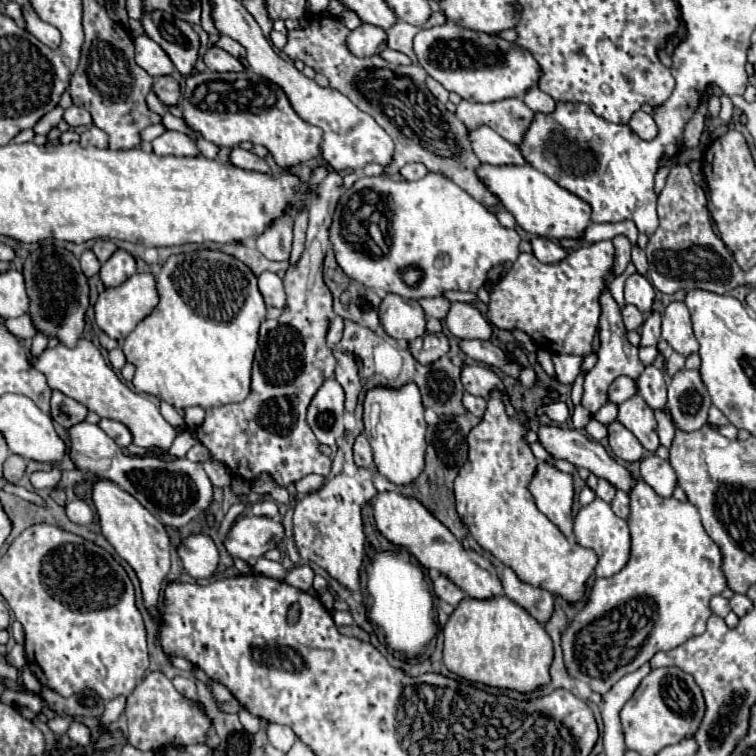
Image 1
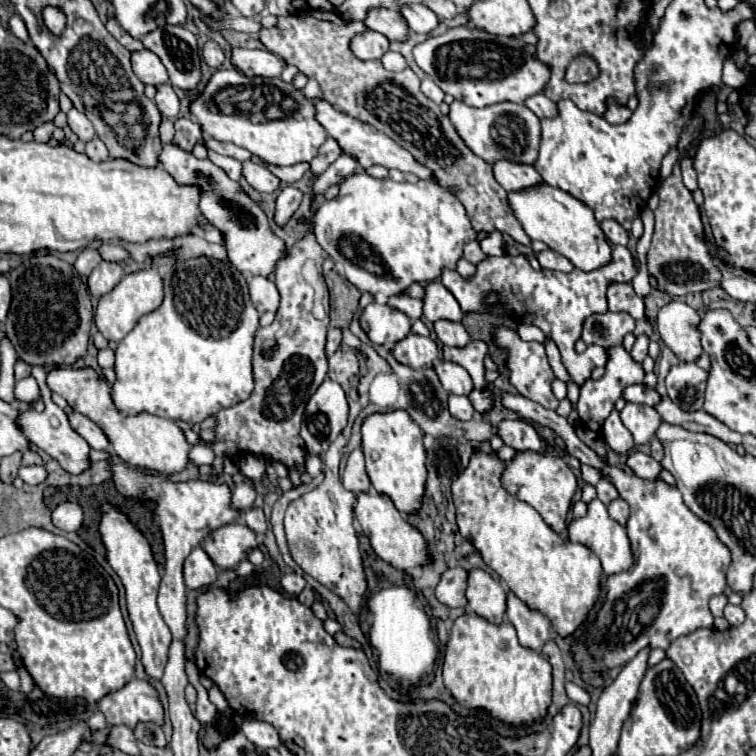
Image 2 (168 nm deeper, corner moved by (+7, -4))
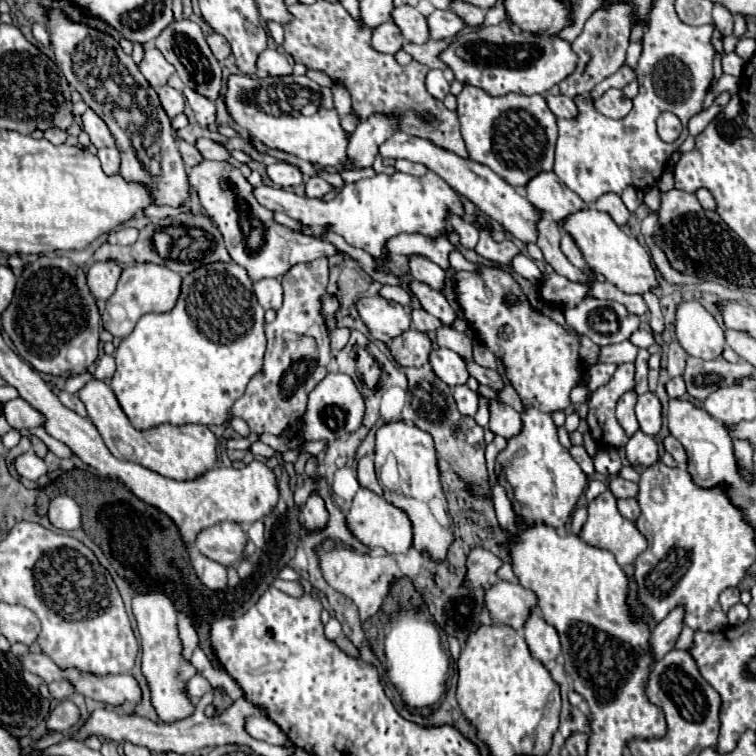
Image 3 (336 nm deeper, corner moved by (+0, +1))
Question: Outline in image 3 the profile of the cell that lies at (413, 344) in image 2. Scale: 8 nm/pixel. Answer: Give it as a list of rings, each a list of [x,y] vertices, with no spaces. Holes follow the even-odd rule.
[[[407,330],[389,344],[389,350],[401,366],[423,366],[429,362],[431,340],[419,330]]]

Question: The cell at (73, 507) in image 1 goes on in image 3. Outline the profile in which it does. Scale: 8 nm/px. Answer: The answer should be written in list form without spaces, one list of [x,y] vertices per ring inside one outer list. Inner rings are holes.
[[[57,496],[51,500],[47,510],[49,522],[59,530],[77,530],[81,528],[81,510],[71,496]]]

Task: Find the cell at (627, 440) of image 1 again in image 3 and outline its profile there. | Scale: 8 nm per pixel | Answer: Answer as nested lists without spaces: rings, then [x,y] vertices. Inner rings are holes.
[[[633,390],[623,394],[617,402],[617,420],[627,432],[627,436],[633,436],[639,430],[639,422],[635,418],[635,402],[637,402],[637,394]]]

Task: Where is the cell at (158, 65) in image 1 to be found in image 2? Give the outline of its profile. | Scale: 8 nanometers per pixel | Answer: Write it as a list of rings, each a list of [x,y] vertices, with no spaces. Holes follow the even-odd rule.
[[[142,49],[142,51],[134,51],[132,53],[132,69],[136,73],[136,77],[144,83],[144,85],[162,85],[168,83],[168,73],[166,67],[160,63],[160,59],[156,55],[152,55],[152,51]]]

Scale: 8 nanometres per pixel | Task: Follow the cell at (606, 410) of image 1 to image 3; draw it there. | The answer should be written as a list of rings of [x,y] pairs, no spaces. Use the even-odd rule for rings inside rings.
[[[645,348],[639,350],[635,360],[635,392],[637,394],[647,392],[647,360],[649,360],[649,352]]]

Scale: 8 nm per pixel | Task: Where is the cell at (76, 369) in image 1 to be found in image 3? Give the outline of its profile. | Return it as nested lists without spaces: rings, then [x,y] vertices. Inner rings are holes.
[[[91,380],[83,390],[79,390],[79,398],[87,406],[89,420],[97,426],[107,448],[119,460],[137,462],[173,480],[195,480],[217,464],[217,438],[207,426],[163,424],[153,430],[135,430],[129,418],[125,416],[125,412],[121,410],[113,390],[105,382],[99,382],[99,380]]]

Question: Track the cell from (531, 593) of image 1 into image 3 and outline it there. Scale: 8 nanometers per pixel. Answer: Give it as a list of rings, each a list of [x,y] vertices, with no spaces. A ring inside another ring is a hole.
[[[537,608],[531,612],[531,616],[523,628],[523,636],[527,640],[531,656],[543,664],[547,664],[549,660],[555,660],[561,652],[557,630],[543,620],[543,616],[539,614]]]

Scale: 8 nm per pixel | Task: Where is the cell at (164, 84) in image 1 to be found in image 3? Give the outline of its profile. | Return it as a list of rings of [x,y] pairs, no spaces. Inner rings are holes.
[[[163,86],[163,88],[157,90],[157,94],[159,94],[161,106],[163,106],[163,110],[167,112],[169,118],[175,118],[177,114],[183,112],[185,96],[183,96],[179,90],[175,90],[175,88],[171,88],[171,86]]]

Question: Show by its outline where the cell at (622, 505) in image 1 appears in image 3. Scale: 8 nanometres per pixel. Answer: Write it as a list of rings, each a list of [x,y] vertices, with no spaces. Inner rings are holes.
[[[625,498],[625,500],[617,500],[617,508],[619,508],[619,512],[627,518],[627,520],[631,520],[631,522],[635,522],[637,518],[639,518],[639,504],[637,504],[637,500],[635,498]]]

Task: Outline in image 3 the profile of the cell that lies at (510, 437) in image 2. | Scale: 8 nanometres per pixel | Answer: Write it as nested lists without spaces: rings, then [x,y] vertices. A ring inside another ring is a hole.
[[[489,400],[489,428],[493,434],[503,438],[511,438],[521,432],[521,416],[511,406],[503,402]]]

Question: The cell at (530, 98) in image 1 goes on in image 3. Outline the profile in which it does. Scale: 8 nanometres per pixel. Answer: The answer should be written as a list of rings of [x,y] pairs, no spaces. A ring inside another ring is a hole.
[[[547,94],[545,96],[551,112],[557,116],[557,118],[575,118],[577,116],[577,106],[575,106],[575,100],[569,98],[569,96],[563,96],[563,94]]]

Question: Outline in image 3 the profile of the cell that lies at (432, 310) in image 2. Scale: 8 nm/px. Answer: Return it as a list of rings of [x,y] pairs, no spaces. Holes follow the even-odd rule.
[[[411,254],[409,258],[409,268],[411,268],[411,276],[419,282],[429,284],[433,290],[441,290],[445,284],[445,272],[431,260],[419,256],[419,254]]]

